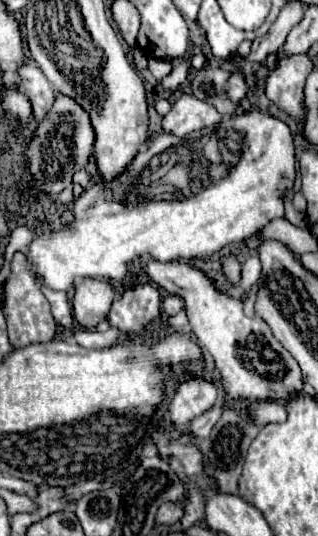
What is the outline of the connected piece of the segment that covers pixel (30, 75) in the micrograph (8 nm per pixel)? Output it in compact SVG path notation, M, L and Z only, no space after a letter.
M23 62L17 72L21 80L19 88L29 98L35 120L41 120L51 110L51 104L55 102L55 92L45 74L33 62Z

